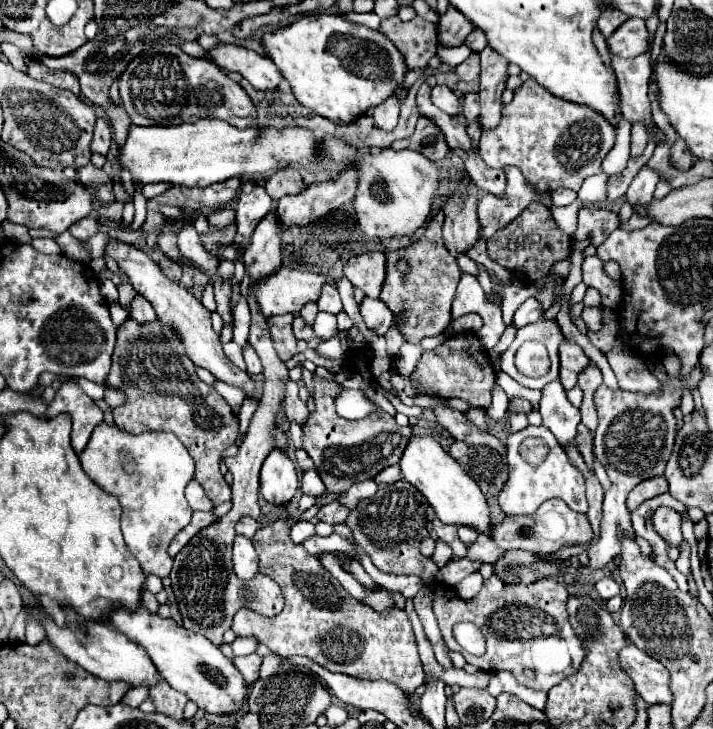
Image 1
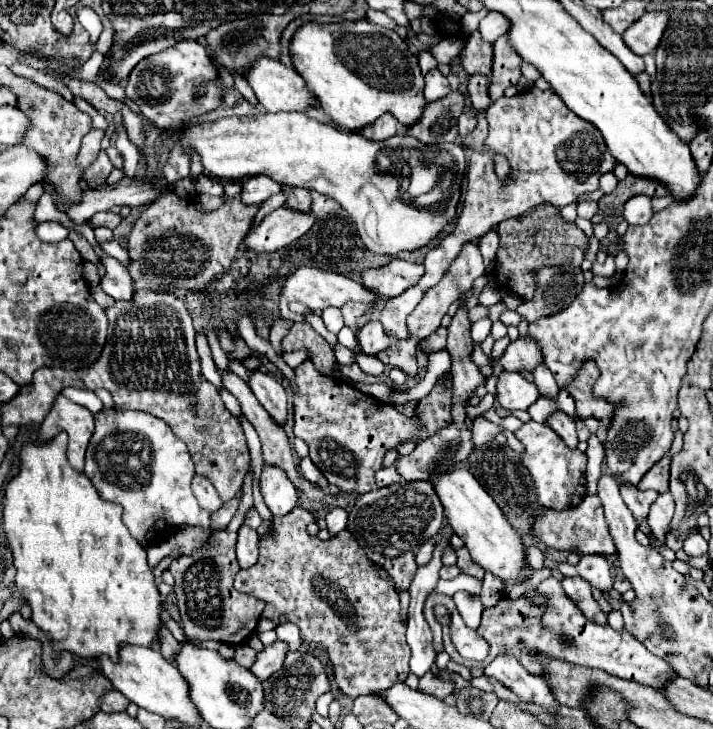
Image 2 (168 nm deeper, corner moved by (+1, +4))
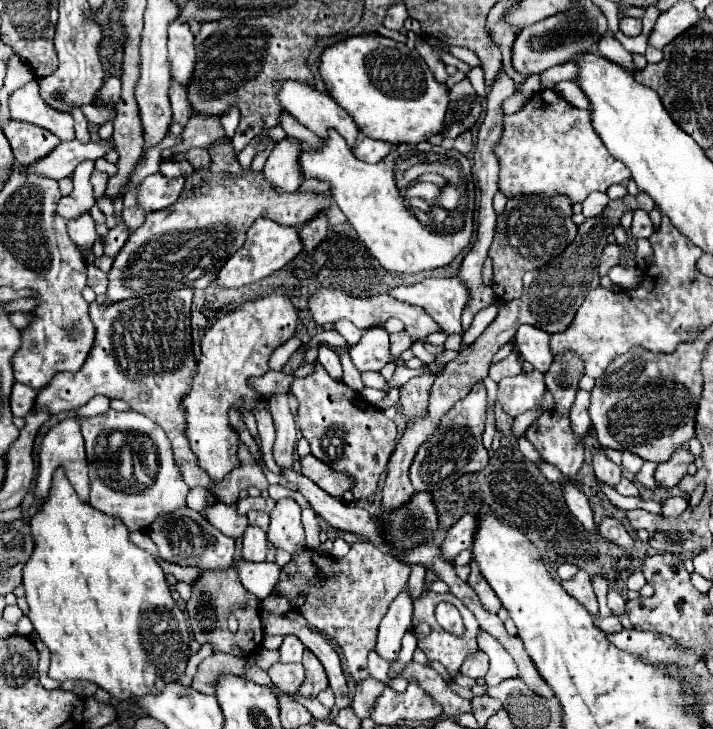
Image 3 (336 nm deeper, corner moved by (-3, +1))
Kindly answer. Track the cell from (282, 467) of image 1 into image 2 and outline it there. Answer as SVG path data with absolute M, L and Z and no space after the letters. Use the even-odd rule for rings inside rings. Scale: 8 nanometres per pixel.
M265 465L261 473L261 493L273 515L287 515L297 505L297 489L279 467Z

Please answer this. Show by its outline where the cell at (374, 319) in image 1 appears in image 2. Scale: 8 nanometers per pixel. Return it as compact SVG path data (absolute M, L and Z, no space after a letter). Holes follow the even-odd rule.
M369 321L361 331L359 331L359 347L361 347L361 353L365 355L377 355L379 351L387 349L393 339L389 339L385 333L383 333L383 327L379 321Z

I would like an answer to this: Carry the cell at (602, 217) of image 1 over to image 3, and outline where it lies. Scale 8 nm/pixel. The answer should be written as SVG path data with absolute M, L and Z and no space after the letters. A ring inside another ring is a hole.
M595 192L595 194L587 196L587 200L583 202L583 216L585 216L585 218L599 216L599 214L603 212L603 208L607 206L607 202L609 202L607 194L599 194L599 192Z

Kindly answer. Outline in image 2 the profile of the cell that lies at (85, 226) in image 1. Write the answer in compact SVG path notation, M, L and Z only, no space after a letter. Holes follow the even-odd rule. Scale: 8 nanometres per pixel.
M105 211L105 213L97 213L97 215L91 219L91 225L93 225L93 227L109 227L109 229L115 229L121 221L123 221L123 217L121 217L119 213Z

